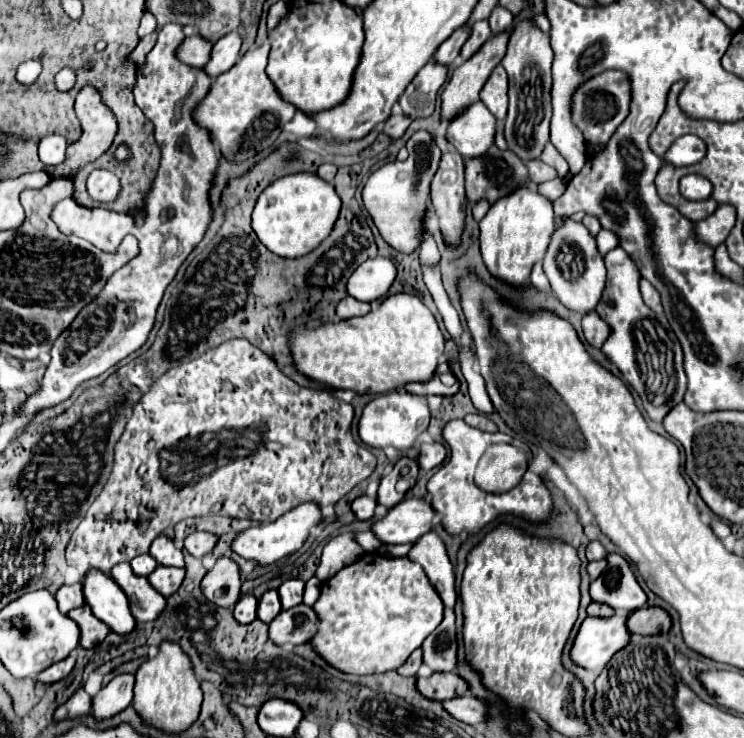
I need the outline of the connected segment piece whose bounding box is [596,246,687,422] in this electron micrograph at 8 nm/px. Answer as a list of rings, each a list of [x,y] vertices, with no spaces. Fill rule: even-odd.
[[[620,246],[610,250],[604,256],[604,262],[608,268],[608,286],[604,288],[604,298],[600,298],[600,306],[596,306],[596,312],[612,328],[612,332],[610,332],[608,340],[604,342],[602,350],[618,366],[618,370],[622,372],[622,380],[626,380],[640,394],[648,416],[656,422],[662,422],[662,418],[668,414],[668,410],[672,406],[676,406],[678,402],[682,402],[687,390],[687,376],[683,368],[681,345],[678,344],[678,338],[672,332],[666,316],[654,314],[644,304],[642,294],[640,294],[640,272],[638,272],[636,264],[632,262],[632,258],[626,254],[626,250],[622,250]],[[668,370],[675,372],[676,376],[662,374]],[[640,374],[642,374],[642,378],[640,378]]]

